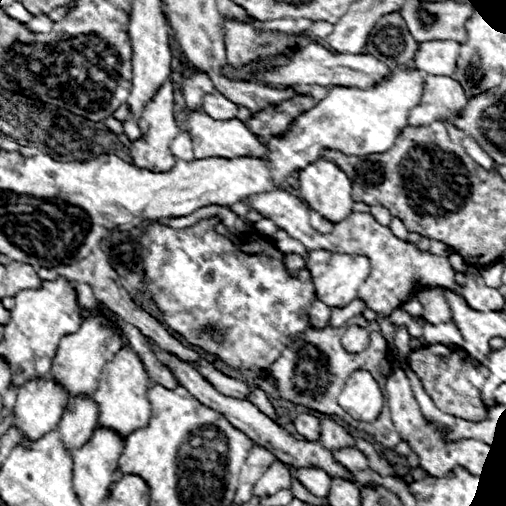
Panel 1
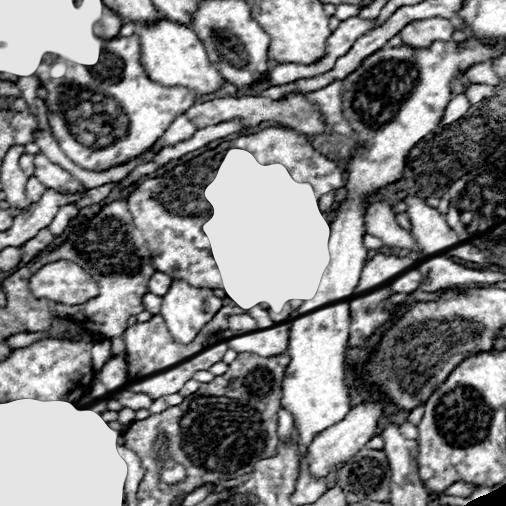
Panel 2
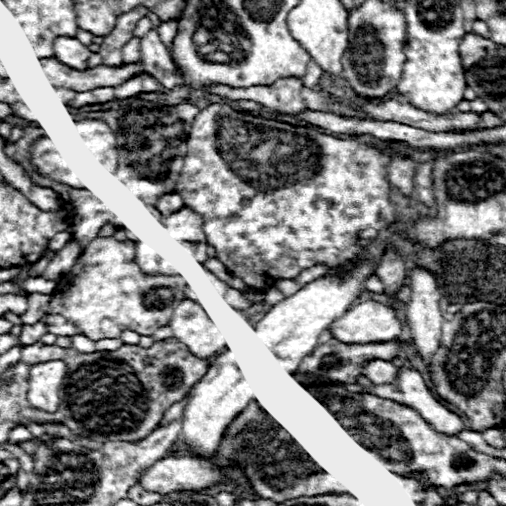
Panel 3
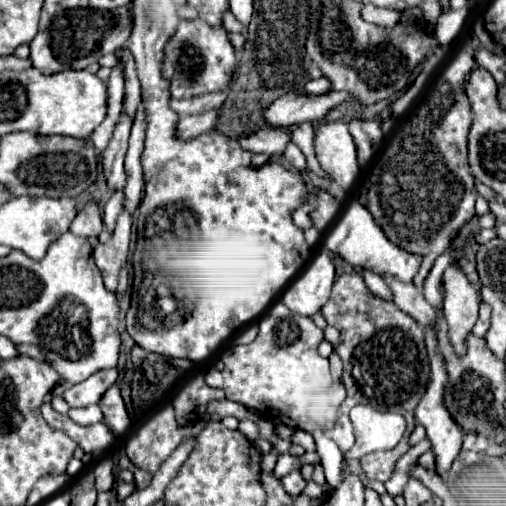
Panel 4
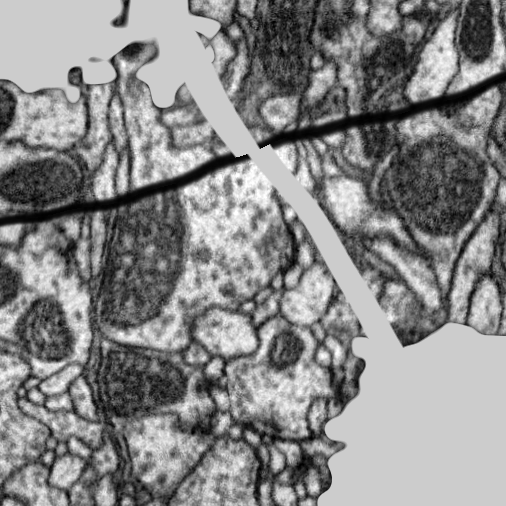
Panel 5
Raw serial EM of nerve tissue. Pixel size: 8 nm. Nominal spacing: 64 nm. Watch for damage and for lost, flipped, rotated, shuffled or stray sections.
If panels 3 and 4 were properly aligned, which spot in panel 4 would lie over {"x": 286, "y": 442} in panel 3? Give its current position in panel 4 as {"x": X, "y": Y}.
{"x": 414, "y": 180}

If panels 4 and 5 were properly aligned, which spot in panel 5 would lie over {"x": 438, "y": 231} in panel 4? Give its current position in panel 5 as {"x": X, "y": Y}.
{"x": 462, "y": 215}

